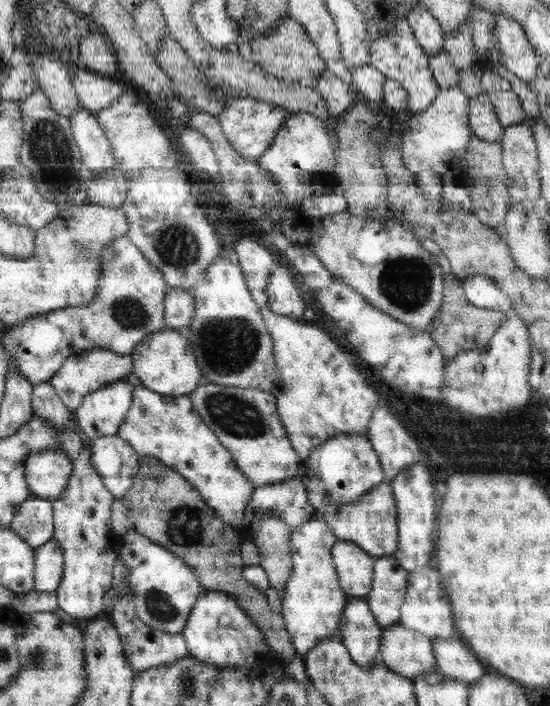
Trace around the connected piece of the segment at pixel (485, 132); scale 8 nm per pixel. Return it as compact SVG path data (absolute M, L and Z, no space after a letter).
M487 92L469 99L469 125L473 136L498 143L505 127L498 120Z

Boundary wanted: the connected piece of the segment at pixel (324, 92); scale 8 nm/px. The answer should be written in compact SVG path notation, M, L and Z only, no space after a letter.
M324 71L316 79L315 88L326 101L329 116L341 115L354 103L354 89L333 72Z

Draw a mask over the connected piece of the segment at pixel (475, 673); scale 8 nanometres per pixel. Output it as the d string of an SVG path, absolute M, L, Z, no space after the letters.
M458 638L432 639L436 670L442 675L472 684L484 676L484 666Z

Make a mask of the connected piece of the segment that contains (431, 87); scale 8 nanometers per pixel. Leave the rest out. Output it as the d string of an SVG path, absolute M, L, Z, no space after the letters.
M395 16L388 34L372 41L369 52L371 53L369 64L377 68L387 79L399 82L407 92L407 106L410 112L415 115L430 106L440 88L434 80L433 72L429 69L428 54L417 43L406 17Z

